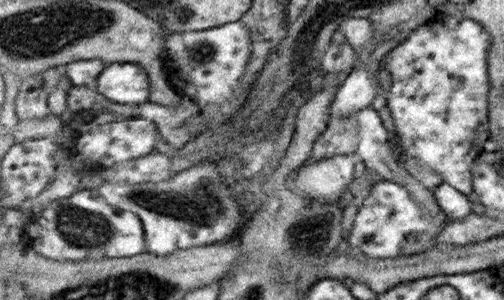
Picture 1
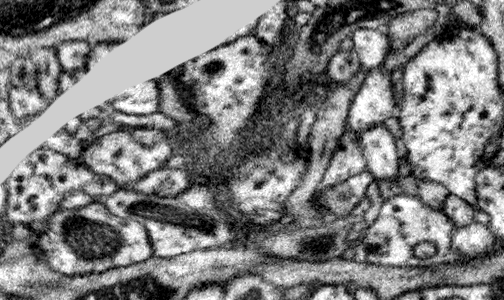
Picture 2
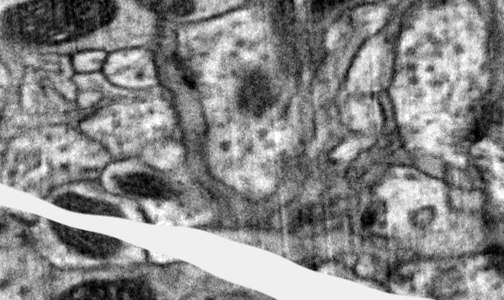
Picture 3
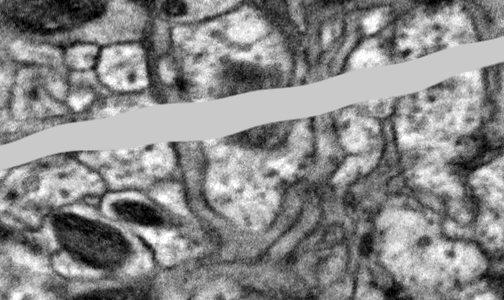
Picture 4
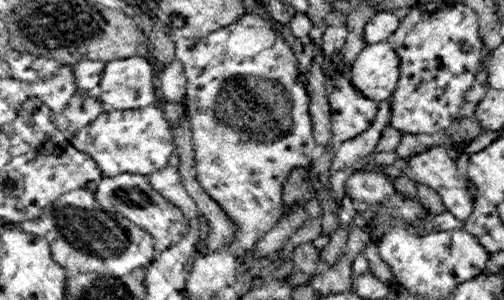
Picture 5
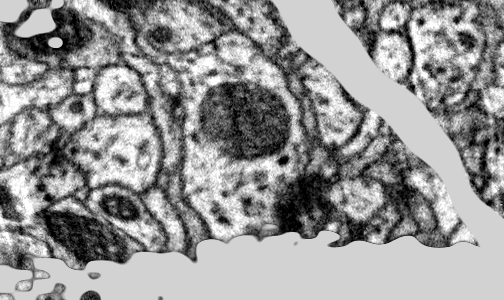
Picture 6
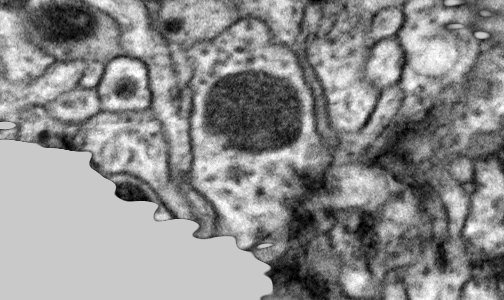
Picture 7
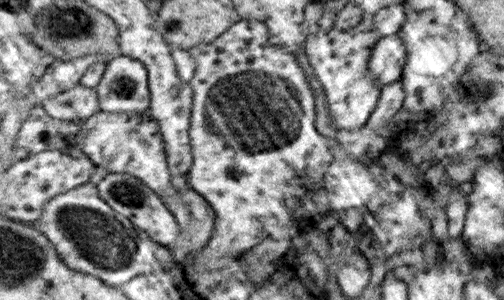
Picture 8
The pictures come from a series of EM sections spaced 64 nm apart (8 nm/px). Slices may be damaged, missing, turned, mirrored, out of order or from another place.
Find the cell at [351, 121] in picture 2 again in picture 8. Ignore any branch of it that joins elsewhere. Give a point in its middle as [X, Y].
[389, 61]

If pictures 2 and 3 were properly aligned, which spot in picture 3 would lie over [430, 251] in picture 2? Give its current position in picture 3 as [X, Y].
[428, 218]

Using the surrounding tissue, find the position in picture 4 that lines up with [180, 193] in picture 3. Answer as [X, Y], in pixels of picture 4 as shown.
[180, 225]

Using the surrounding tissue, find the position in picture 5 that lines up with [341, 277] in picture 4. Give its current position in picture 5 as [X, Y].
[338, 267]

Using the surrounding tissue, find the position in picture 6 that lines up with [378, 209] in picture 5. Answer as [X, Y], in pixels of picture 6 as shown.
[367, 219]

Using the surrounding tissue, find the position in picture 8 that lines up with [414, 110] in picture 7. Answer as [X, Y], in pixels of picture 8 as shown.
[414, 110]

